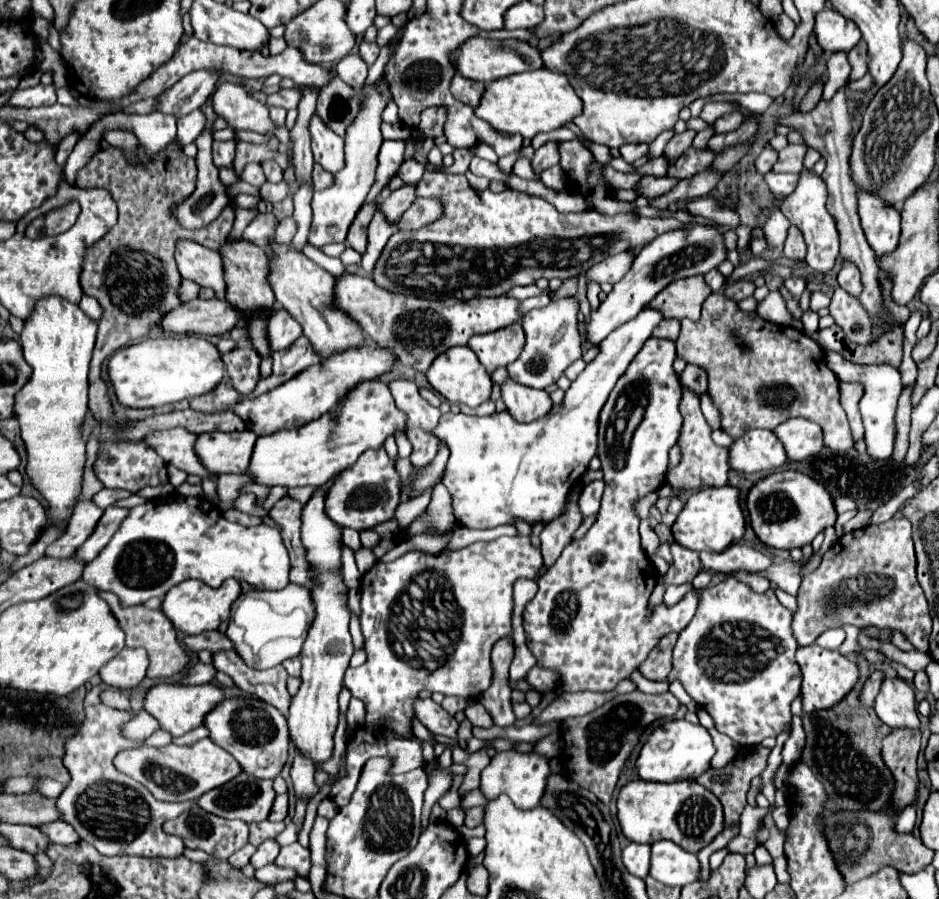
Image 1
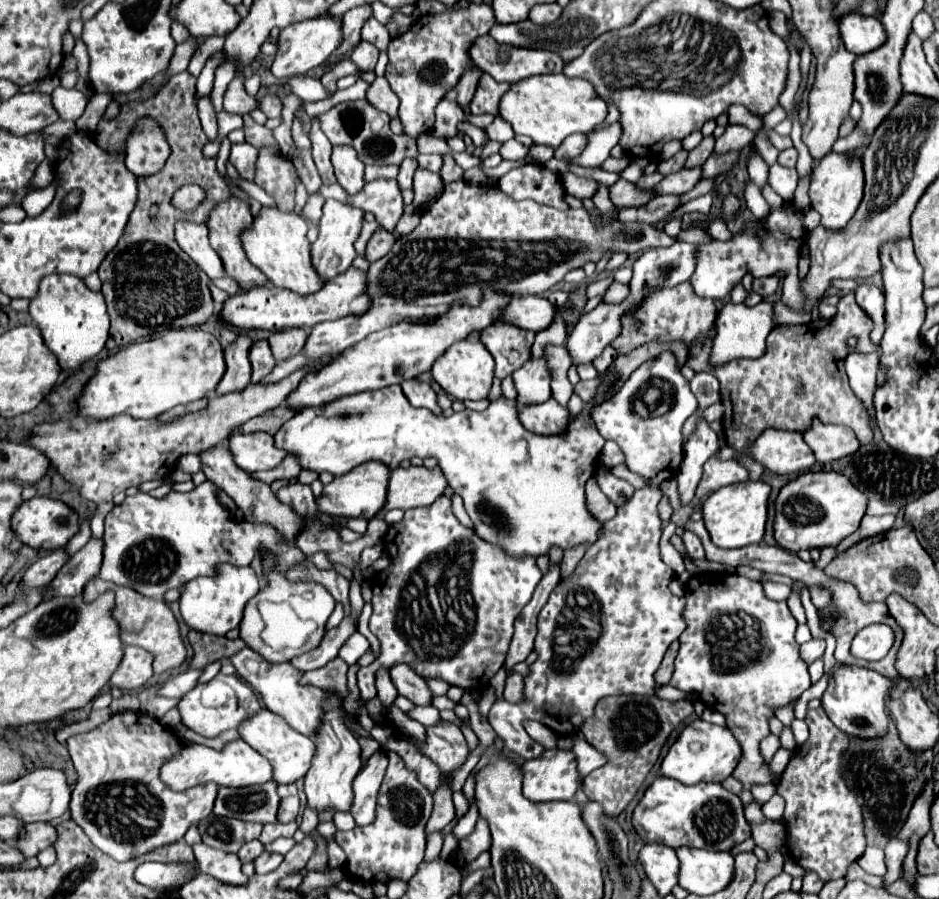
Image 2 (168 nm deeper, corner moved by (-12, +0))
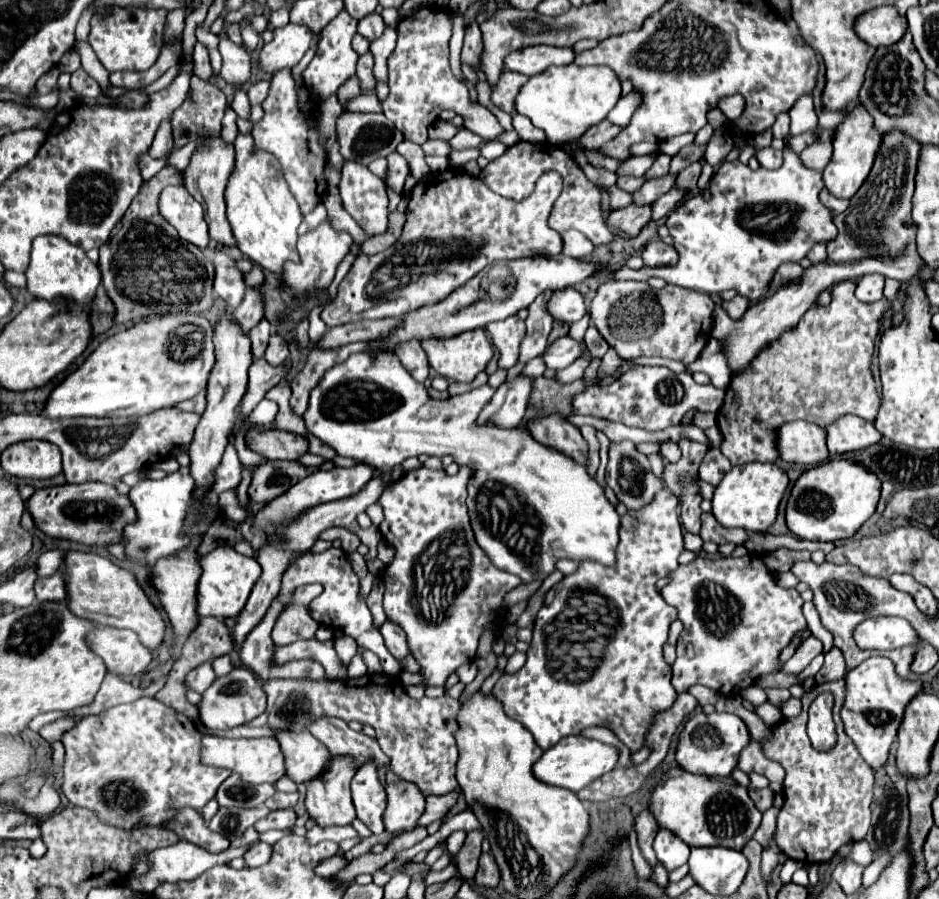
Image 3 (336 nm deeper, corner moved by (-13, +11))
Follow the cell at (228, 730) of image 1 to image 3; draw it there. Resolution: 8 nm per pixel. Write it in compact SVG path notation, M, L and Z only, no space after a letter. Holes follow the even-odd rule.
M281 732L277 740L285 754L287 776L297 784L307 784L313 778L321 776L331 762L329 750L325 750L325 746L309 732Z

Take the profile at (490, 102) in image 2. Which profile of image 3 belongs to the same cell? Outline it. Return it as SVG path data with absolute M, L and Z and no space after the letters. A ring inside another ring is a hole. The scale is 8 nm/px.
M505 70L505 74L501 76L501 80L497 82L497 86L493 88L491 100L495 102L495 106L499 106L501 110L505 110L507 114L513 114L515 110L515 98L521 90L521 86L527 82L529 78L523 74L515 74L511 70Z

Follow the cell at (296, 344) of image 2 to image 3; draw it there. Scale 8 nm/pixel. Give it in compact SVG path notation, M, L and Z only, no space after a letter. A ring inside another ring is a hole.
M273 334L263 358L265 358L271 366L281 366L287 356L289 356L289 342L287 342L287 338L283 338L283 336L279 336L279 334Z

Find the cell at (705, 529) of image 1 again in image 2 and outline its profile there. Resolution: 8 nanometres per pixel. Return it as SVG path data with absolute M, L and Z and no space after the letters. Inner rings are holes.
M744 481L714 491L702 505L704 525L710 533L712 543L722 549L736 549L750 543L760 543L768 517L768 497L770 485L764 481Z

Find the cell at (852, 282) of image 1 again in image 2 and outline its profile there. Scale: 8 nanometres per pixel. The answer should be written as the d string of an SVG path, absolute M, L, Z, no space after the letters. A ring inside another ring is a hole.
M862 283L854 291L856 303L874 319L874 331L870 333L874 343L880 343L882 333L884 333L884 293L880 287L872 283Z

